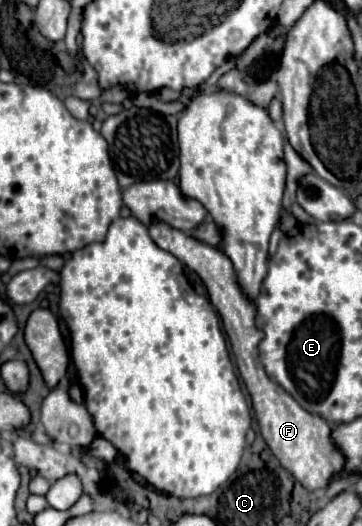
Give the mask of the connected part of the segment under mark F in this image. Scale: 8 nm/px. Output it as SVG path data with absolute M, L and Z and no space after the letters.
M154 218L150 222L148 230L150 230L150 238L154 240L154 244L158 248L174 254L180 262L184 262L190 270L194 270L202 278L202 282L206 284L208 294L210 294L210 302L220 312L224 330L230 338L240 376L250 392L254 412L256 412L256 418L260 424L260 432L262 432L268 448L272 450L272 454L280 460L280 464L286 470L292 472L292 476L304 488L316 490L316 488L328 486L330 476L336 472L342 472L344 458L336 450L336 446L332 446L332 442L330 442L330 426L318 414L304 410L278 382L274 382L266 374L264 366L260 364L258 344L262 338L262 330L256 328L256 304L254 304L254 300L250 300L244 294L242 286L238 284L238 278L236 278L236 272L234 272L230 258L220 248L204 244L198 238L194 238L192 234L176 230L162 220Z

